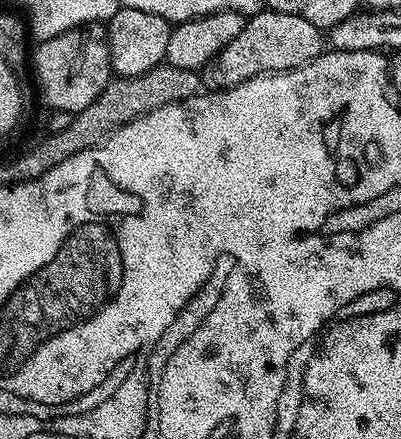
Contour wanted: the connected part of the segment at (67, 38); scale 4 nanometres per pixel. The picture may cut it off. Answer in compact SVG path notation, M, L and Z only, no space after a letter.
M100 22L86 24L83 28L39 41L31 53L30 68L36 71L40 92L49 109L73 114L86 110L86 106L106 90L114 76L107 27Z

